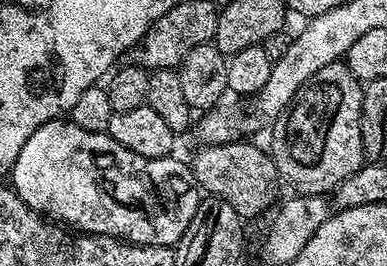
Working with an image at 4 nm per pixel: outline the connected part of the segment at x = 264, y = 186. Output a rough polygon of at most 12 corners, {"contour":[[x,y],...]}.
{"contour":[[252,140],[201,145],[205,195],[241,219],[275,203],[276,164]]}

